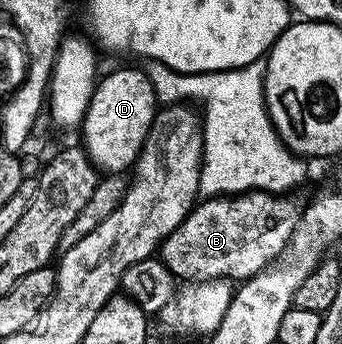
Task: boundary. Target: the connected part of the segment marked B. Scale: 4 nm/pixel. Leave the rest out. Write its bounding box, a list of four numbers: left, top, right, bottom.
[157,190,301,283]

